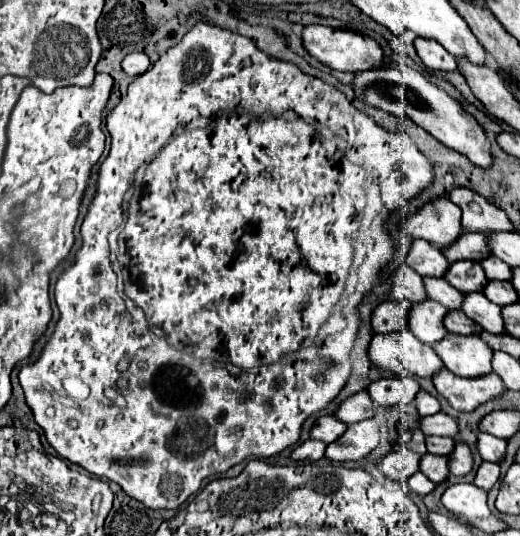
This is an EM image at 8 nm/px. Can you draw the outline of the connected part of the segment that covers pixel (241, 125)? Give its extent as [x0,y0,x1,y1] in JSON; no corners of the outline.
[19,24,435,510]

